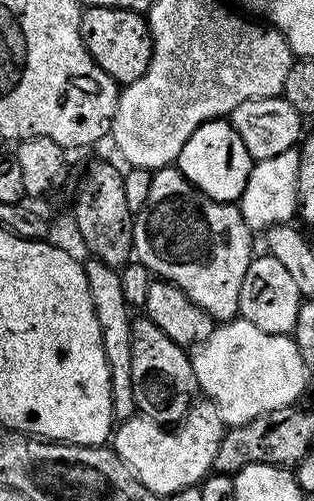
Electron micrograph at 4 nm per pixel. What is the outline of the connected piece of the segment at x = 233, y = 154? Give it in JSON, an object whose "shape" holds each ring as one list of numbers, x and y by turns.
{"shape":[[220,118,199,125,199,129,187,137,187,145,183,145,175,165,204,195,220,203,231,203,240,200,254,162,232,122]]}

